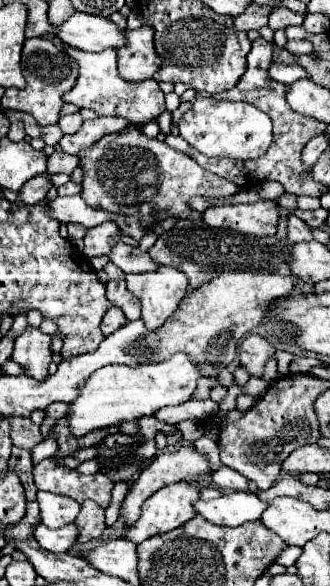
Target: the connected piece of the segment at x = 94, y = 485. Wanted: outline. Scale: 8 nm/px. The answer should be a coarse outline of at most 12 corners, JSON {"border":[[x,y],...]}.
{"border":[[54,458],[34,466],[38,490],[110,504],[112,482]]}

